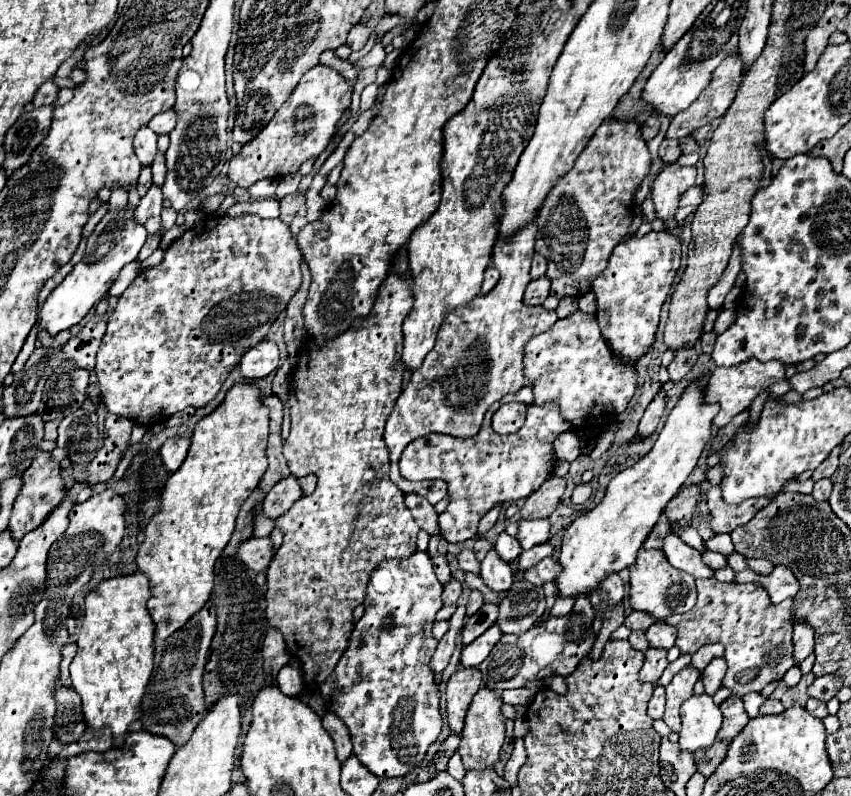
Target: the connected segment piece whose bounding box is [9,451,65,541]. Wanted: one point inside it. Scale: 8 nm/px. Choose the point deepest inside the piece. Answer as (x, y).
(43, 487)

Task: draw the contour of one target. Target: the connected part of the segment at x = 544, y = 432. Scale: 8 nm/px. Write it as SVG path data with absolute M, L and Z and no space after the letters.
M523 387L515 395L505 395L499 399L499 403L489 407L487 417L493 417L495 409L509 401L521 401L529 405L527 419L517 433L497 435L491 429L491 419L485 419L479 435L475 437L459 439L449 435L425 435L415 439L415 443L409 443L401 455L399 467L405 479L443 479L449 485L449 505L439 515L439 527L441 535L451 543L475 537L479 519L495 503L525 499L535 489L539 489L553 471L551 443L559 433L569 429L567 419L559 415L559 407L553 403L535 407L531 387Z

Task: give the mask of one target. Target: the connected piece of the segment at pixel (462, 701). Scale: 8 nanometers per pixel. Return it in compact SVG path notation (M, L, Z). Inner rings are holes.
M459 667L447 681L447 721L453 733L463 731L463 721L473 695L479 691L483 679L477 667Z

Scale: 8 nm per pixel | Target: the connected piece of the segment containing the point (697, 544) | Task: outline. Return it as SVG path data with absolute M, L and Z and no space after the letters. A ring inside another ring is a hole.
M687 527L685 531L683 531L683 535L681 535L681 539L687 543L687 545L691 545L691 547L695 547L697 551L707 551L705 549L705 545L703 545L703 539L701 539L701 535L693 529L693 527Z

